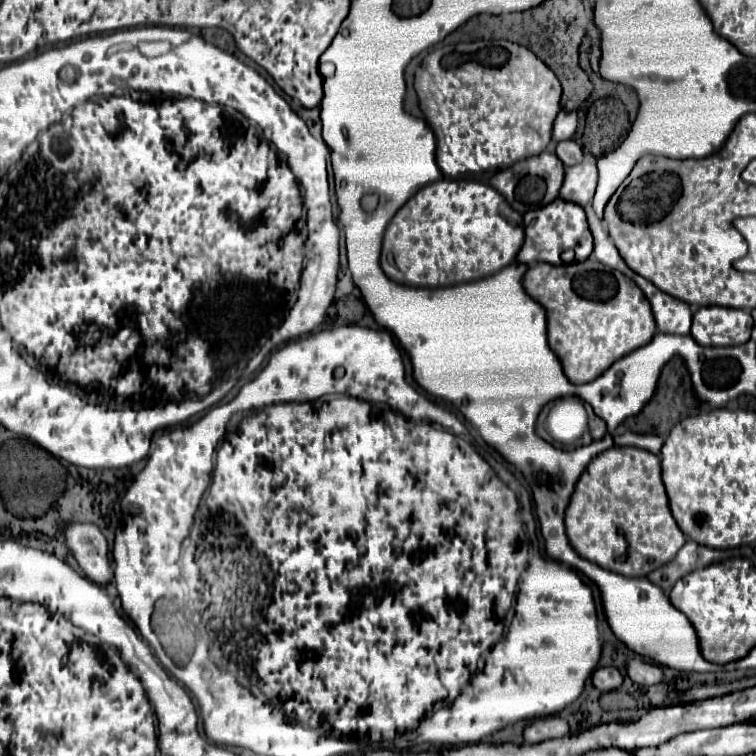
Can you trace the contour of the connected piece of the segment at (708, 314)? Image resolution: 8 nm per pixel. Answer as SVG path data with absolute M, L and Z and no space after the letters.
M701 307L693 315L691 335L699 345L743 345L749 341L753 319L743 309Z

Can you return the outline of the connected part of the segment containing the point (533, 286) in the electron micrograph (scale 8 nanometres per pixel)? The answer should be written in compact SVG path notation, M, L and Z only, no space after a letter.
M593 257L583 263L537 263L523 277L525 291L545 307L549 347L575 385L597 379L627 353L647 345L657 327L647 297L621 271L603 267Z

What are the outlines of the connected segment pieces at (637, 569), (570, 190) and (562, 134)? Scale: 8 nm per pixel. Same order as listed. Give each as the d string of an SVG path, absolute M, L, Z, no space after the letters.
M611 447L587 465L565 511L565 531L569 543L583 559L631 577L645 577L647 573L659 569L671 561L685 543L685 535L671 515L665 485L661 481L661 459L639 447Z
M581 161L573 167L567 167L565 181L559 191L559 197L565 201L579 203L581 207L591 203L597 187L597 167L591 161Z
M559 111L553 125L553 143L571 139L577 129L577 113L575 111Z

